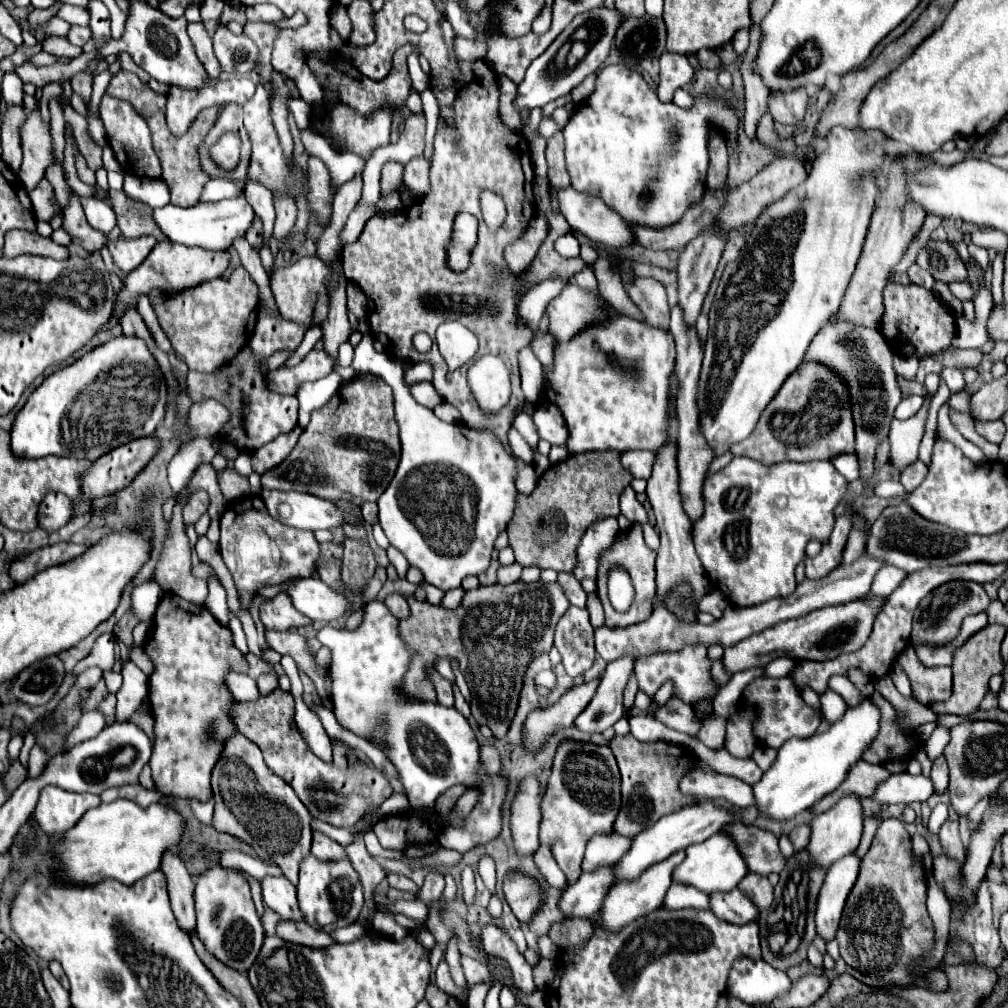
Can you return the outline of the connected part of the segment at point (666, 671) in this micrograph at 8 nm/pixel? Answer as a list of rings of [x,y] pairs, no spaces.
[[[686,646],[680,652],[664,652],[664,654],[654,654],[636,660],[636,676],[640,690],[644,690],[648,696],[654,696],[660,684],[670,678],[676,682],[676,692],[674,696],[682,698],[688,704],[698,702],[700,698],[706,698],[712,694],[712,682],[708,676],[710,670],[710,660],[706,658],[706,648],[704,646]]]

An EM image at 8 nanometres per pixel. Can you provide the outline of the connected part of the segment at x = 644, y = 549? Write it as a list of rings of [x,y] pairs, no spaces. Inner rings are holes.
[[[632,524],[628,530],[622,530],[614,542],[610,544],[608,550],[604,550],[598,558],[598,576],[596,576],[596,584],[598,584],[598,598],[604,606],[604,612],[606,612],[606,624],[608,626],[630,626],[630,624],[638,624],[642,620],[646,620],[650,614],[652,614],[652,602],[654,602],[654,596],[656,596],[656,570],[654,570],[654,564],[656,564],[656,552],[650,550],[644,542],[644,536],[642,536],[642,524]],[[610,564],[622,564],[628,572],[630,572],[630,578],[634,582],[634,590],[636,590],[636,598],[634,598],[634,604],[628,612],[624,614],[618,614],[614,608],[610,608],[610,600],[608,600],[608,594],[606,594],[606,578],[608,578],[608,566]]]

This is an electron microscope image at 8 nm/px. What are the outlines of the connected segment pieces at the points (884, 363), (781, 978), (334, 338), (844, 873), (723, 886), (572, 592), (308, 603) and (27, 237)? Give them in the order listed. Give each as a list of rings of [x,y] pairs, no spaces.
[[[830,320],[814,336],[804,356],[804,362],[818,362],[826,368],[832,368],[832,372],[838,372],[848,388],[852,416],[856,424],[856,456],[860,456],[860,478],[864,484],[870,484],[870,478],[874,474],[876,448],[882,440],[888,438],[894,410],[902,400],[902,390],[896,382],[892,360],[894,352],[876,328],[860,326],[850,320]]]
[[[736,960],[734,968],[730,970],[730,980],[728,980],[728,992],[740,998],[748,1006],[770,1004],[772,1000],[776,1000],[776,996],[784,996],[784,992],[788,992],[790,986],[792,986],[792,980],[784,972],[774,970],[770,964],[764,964],[762,960],[756,960],[756,962]]]
[[[340,278],[336,286],[330,288],[332,296],[332,308],[328,312],[328,320],[322,324],[324,330],[324,352],[336,360],[338,348],[342,342],[348,340],[352,328],[348,322],[348,312],[346,312],[346,280]]]
[[[850,854],[832,864],[832,868],[828,868],[826,872],[816,902],[816,932],[826,942],[834,940],[836,936],[846,896],[858,876],[858,866],[860,860],[854,854]]]
[[[714,834],[708,840],[700,842],[700,844],[692,844],[686,848],[686,858],[684,862],[674,870],[672,874],[672,882],[676,884],[688,884],[694,886],[706,894],[712,892],[726,892],[738,886],[738,882],[746,876],[746,864],[740,856],[740,852],[736,852],[736,844],[732,842],[732,838],[724,836],[724,834]]]
[[[558,574],[558,584],[562,586],[566,598],[570,600],[570,604],[584,608],[586,606],[586,592],[582,590],[580,582],[572,576],[572,574]]]
[[[300,578],[296,586],[288,588],[288,594],[296,610],[312,620],[338,620],[352,608],[352,602],[346,594],[330,588],[318,578]]]
[[[12,230],[6,236],[2,254],[6,258],[16,258],[20,254],[36,254],[36,256],[50,256],[56,260],[64,260],[68,258],[68,248],[52,242],[50,238],[40,236],[38,232]]]

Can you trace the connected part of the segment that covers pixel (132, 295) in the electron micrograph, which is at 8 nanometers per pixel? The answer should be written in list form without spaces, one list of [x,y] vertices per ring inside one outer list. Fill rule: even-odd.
[[[158,242],[154,246],[154,250],[148,254],[148,258],[122,280],[122,288],[116,294],[112,318],[98,332],[114,328],[120,322],[120,316],[128,308],[136,308],[138,296],[148,296],[148,292],[152,292],[152,290],[158,290],[166,296],[172,296],[176,292],[184,292],[188,288],[194,288],[194,284],[202,284],[206,280],[218,278],[228,268],[228,258],[230,258],[228,252],[212,252],[212,250],[204,250],[204,248],[188,248],[184,244]]]

